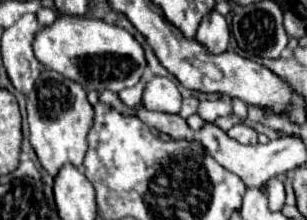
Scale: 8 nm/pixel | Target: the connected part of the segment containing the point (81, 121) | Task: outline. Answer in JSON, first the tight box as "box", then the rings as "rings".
{"box":[26,70,92,176],"rings":[[[44,70],[34,84],[34,92],[26,102],[28,124],[30,124],[30,144],[40,158],[42,168],[56,176],[64,164],[80,166],[88,148],[86,134],[92,124],[92,104],[86,100],[86,92],[78,82],[64,78],[52,70]]]}

